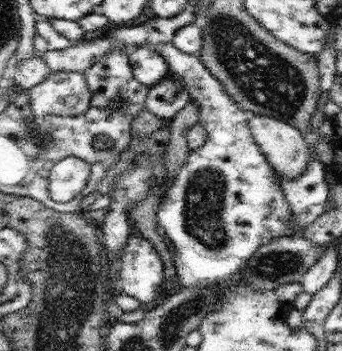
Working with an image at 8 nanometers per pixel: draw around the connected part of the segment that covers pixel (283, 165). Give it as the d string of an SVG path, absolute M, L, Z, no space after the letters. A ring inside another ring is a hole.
M257 114L248 121L248 125L255 142L276 174L293 180L307 170L312 150L298 128Z

